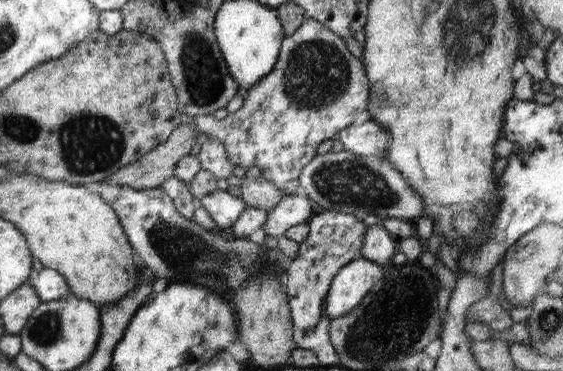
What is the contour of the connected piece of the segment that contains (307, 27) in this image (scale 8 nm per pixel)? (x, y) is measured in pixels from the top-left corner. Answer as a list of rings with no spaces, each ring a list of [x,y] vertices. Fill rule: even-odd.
[[[306,18],[306,21],[302,23],[300,28],[288,36],[288,38],[282,39],[281,50],[278,56],[279,60],[276,62],[274,68],[270,71],[270,74],[267,74],[261,81],[258,81],[253,87],[250,87],[244,97],[242,107],[234,112],[227,113],[226,117],[223,119],[214,118],[213,115],[199,115],[196,118],[191,118],[190,122],[194,126],[196,132],[200,134],[205,134],[208,137],[215,138],[219,140],[226,149],[229,159],[235,164],[235,166],[241,166],[242,169],[249,169],[252,166],[259,166],[262,170],[262,176],[273,182],[284,195],[292,195],[300,192],[299,186],[299,174],[302,172],[302,169],[317,155],[318,147],[328,139],[336,138],[336,136],[342,131],[351,126],[357,121],[364,117],[366,113],[366,106],[369,101],[371,84],[367,79],[366,70],[364,64],[356,56],[353,56],[350,53],[346,46],[346,41],[338,34],[334,33],[332,30],[323,26],[320,22]]]

